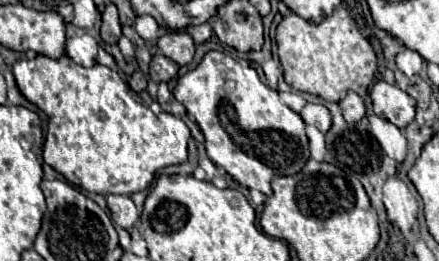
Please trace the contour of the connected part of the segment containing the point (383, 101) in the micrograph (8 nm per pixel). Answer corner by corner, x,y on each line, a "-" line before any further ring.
384,80
376,82
370,92
374,112
386,120
390,120
394,126
404,128
408,126
416,116
416,100
408,96
398,86
386,84

